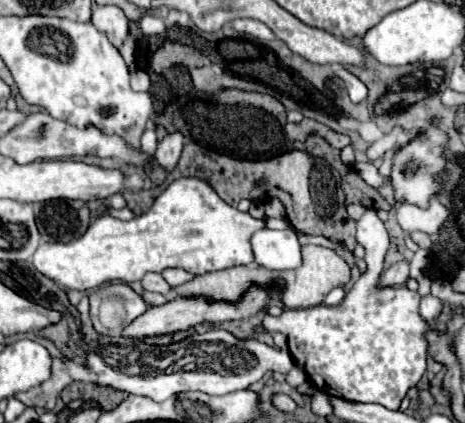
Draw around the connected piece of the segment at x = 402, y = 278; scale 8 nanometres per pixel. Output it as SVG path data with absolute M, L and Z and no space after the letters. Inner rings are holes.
M397 262L391 268L387 268L381 276L377 286L379 288L391 288L391 286L405 286L409 278L409 264L407 262Z

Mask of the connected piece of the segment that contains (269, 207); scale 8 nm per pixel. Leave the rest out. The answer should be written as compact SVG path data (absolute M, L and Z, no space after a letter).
M277 198L265 200L263 208L265 208L265 216L267 218L285 218L285 206Z

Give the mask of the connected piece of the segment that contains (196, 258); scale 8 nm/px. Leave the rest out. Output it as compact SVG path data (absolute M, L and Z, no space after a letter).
M179 178L165 188L145 214L133 220L123 222L103 216L93 220L87 232L75 240L65 244L41 242L33 254L33 266L57 286L79 292L95 290L113 280L129 284L141 280L145 272L163 272L165 268L183 268L197 276L253 264L249 236L263 226L263 220L223 202L207 180Z

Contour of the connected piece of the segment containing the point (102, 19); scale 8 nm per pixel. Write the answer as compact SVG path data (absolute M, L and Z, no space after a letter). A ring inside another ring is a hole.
M95 6L93 8L93 26L103 32L115 48L121 48L129 34L129 20L119 8L113 6Z

